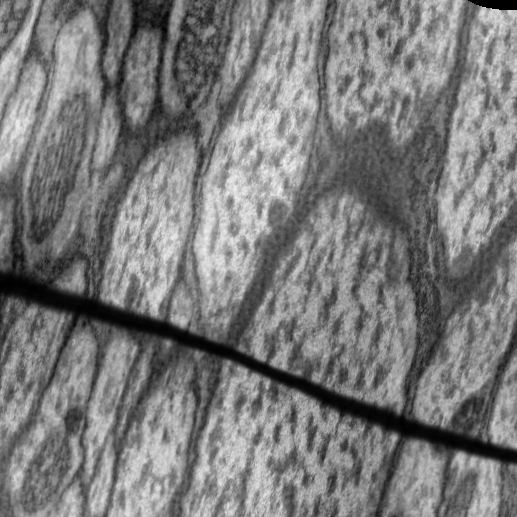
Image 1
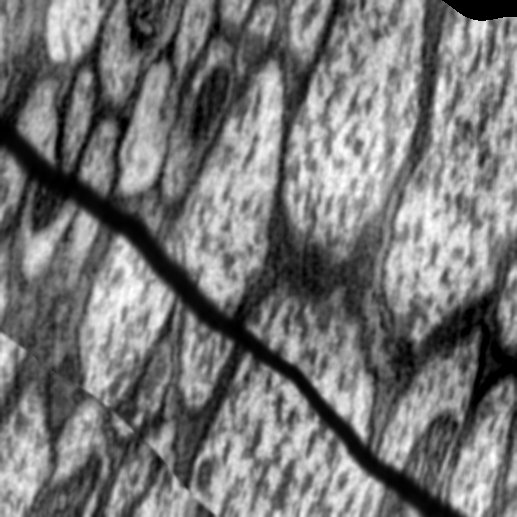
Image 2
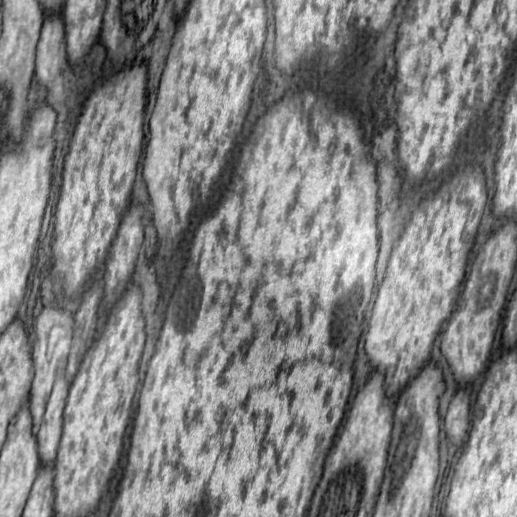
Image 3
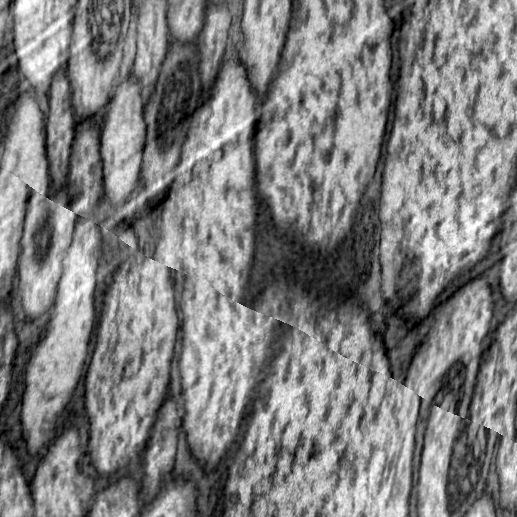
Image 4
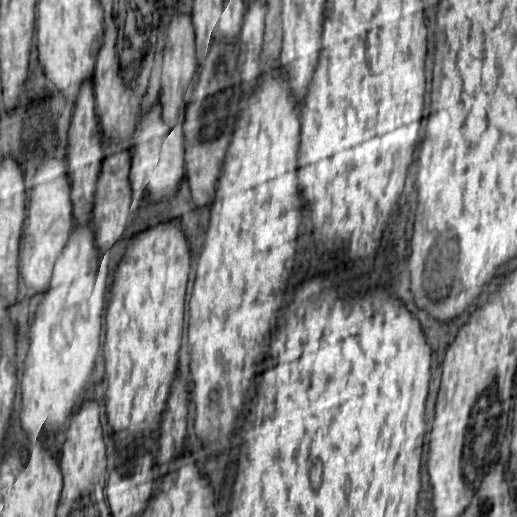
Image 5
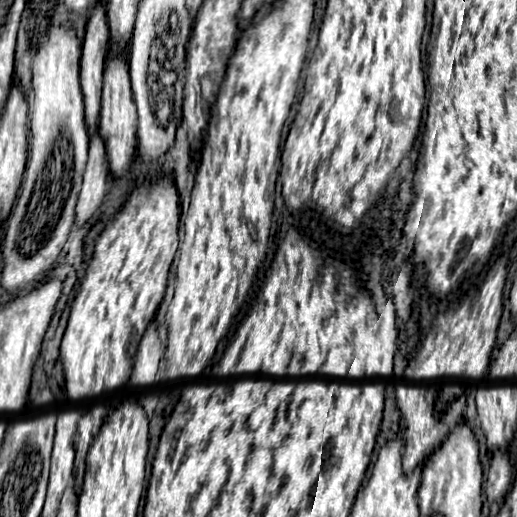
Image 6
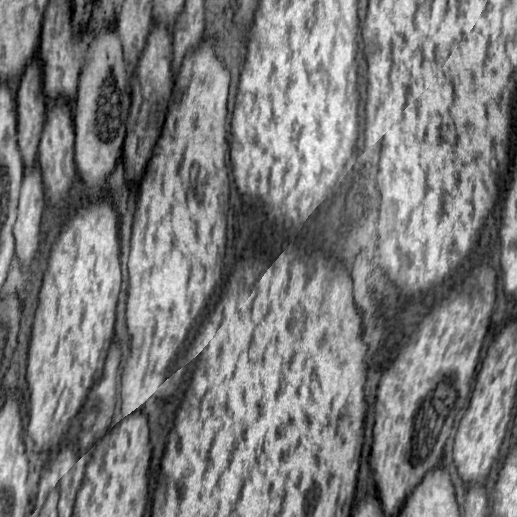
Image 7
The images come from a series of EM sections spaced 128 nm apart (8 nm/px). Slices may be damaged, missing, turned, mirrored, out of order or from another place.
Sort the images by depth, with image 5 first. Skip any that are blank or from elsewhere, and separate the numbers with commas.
5, 4, 2, 7, 6, 1, 3

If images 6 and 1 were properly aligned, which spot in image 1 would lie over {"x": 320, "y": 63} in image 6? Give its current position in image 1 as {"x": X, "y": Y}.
{"x": 344, "y": 50}

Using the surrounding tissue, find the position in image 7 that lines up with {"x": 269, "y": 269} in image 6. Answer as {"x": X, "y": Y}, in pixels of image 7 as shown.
{"x": 221, "y": 264}

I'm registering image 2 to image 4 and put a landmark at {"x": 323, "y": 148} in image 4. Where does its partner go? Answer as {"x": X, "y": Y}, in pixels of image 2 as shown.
{"x": 345, "y": 184}

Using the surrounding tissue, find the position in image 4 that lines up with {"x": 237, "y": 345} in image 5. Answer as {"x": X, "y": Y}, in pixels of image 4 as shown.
{"x": 234, "y": 391}

